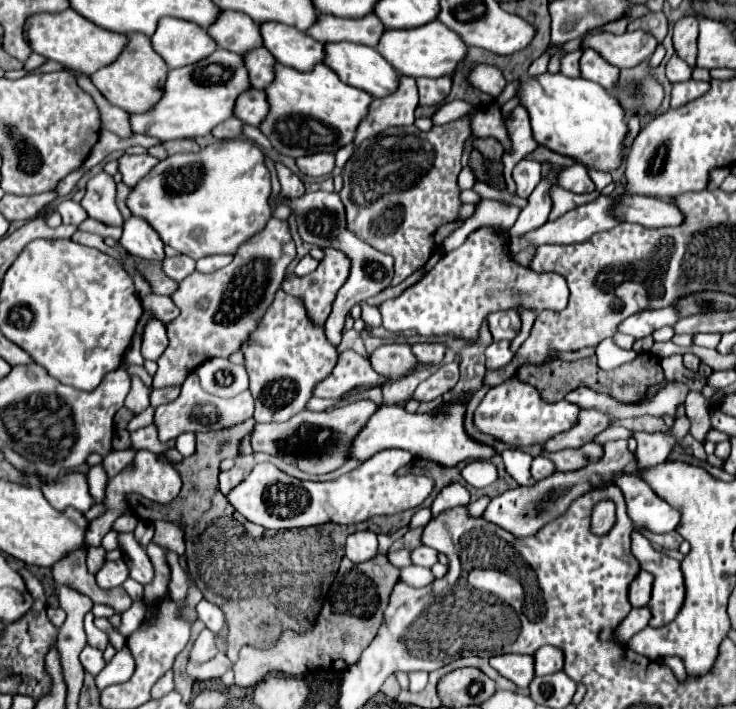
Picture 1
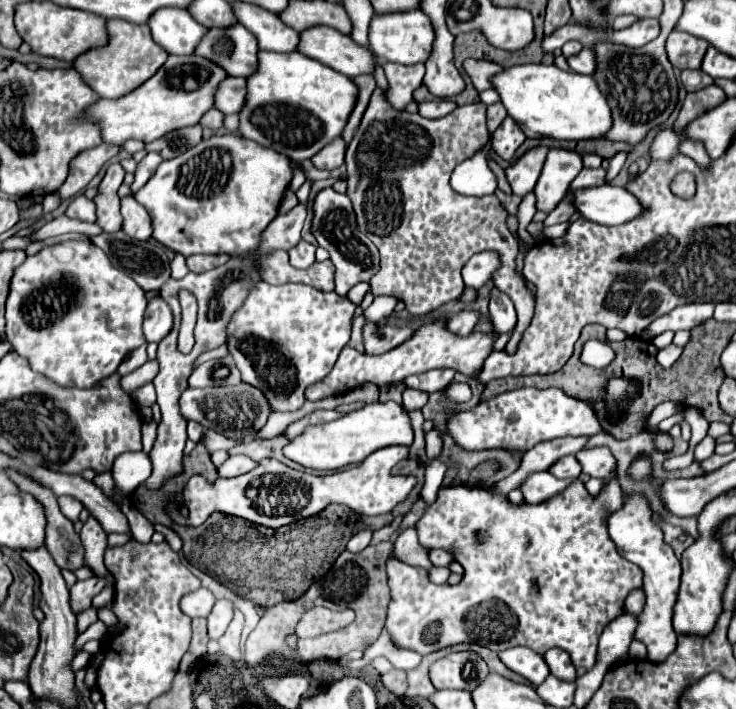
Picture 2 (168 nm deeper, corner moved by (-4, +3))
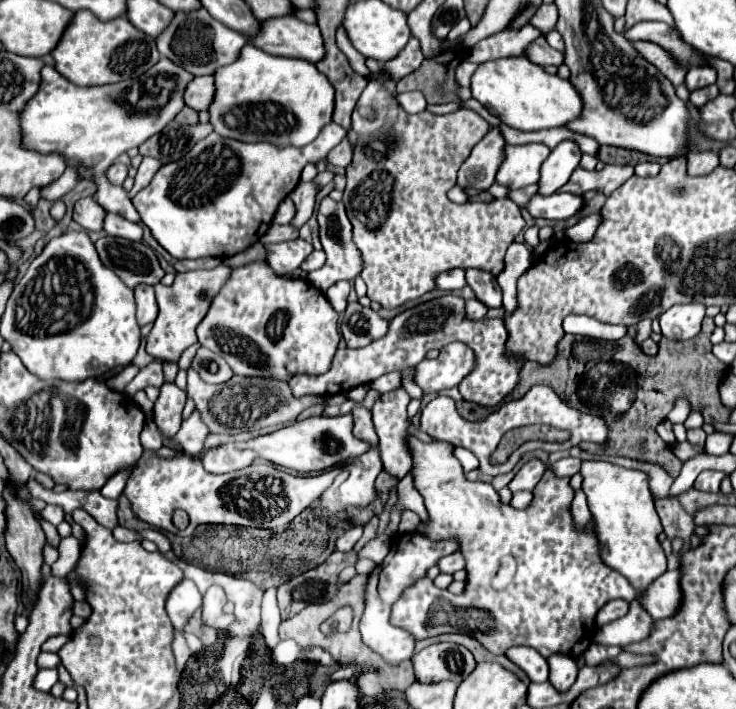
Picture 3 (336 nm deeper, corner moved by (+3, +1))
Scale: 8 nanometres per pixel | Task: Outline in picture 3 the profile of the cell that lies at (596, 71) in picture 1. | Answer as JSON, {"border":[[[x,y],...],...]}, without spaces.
{"border":[[[537,39],[535,43],[531,43],[531,47],[527,47],[527,59],[531,63],[543,65],[543,67],[545,65],[561,65],[563,63],[563,53],[549,47],[549,43],[545,39]]]}

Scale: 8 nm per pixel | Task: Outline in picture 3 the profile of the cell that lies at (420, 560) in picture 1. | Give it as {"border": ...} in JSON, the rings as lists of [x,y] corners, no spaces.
{"border":[[[457,551],[457,553],[451,553],[451,555],[443,557],[443,559],[439,561],[439,567],[441,567],[443,573],[451,573],[451,575],[453,575],[455,571],[465,569],[465,559],[463,559],[463,555]]]}

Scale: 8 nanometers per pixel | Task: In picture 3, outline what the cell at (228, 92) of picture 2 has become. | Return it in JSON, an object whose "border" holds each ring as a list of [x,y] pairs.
{"border":[[[195,77],[187,85],[183,99],[185,99],[187,107],[191,107],[195,111],[205,111],[211,105],[213,95],[215,95],[213,77]]]}

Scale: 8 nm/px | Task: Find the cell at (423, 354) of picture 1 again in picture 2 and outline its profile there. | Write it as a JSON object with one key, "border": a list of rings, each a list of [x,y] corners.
{"border":[[[462,311],[462,313],[458,313],[458,315],[454,315],[450,321],[448,321],[448,327],[446,329],[450,329],[450,333],[458,333],[458,335],[470,335],[472,333],[472,327],[476,325],[476,321],[478,321],[478,313],[476,311]]]}

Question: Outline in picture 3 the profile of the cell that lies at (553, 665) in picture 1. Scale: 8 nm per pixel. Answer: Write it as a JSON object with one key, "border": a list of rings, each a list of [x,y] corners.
{"border":[[[551,655],[547,661],[549,661],[549,669],[551,669],[551,675],[549,675],[551,685],[559,693],[569,691],[577,679],[577,665],[571,659],[571,655]]]}

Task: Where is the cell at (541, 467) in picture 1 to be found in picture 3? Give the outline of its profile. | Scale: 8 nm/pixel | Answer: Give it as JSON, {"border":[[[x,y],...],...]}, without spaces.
{"border":[[[565,457],[565,459],[559,459],[557,463],[553,463],[551,469],[559,477],[573,477],[581,469],[581,459],[577,459],[577,457]]]}

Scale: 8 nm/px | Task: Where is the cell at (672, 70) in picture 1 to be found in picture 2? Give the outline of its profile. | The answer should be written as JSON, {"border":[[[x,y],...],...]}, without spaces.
{"border":[[[684,69],[680,73],[680,81],[686,87],[686,91],[696,91],[696,89],[702,89],[702,87],[714,83],[714,79],[712,77],[706,77],[702,73],[702,69]]]}

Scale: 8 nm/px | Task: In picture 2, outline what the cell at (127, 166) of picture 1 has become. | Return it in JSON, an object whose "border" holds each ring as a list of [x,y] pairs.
{"border":[[[148,153],[136,167],[134,173],[134,183],[132,183],[132,191],[136,193],[140,187],[146,185],[146,181],[152,177],[152,173],[156,171],[156,167],[162,163],[162,157],[158,153]]]}

